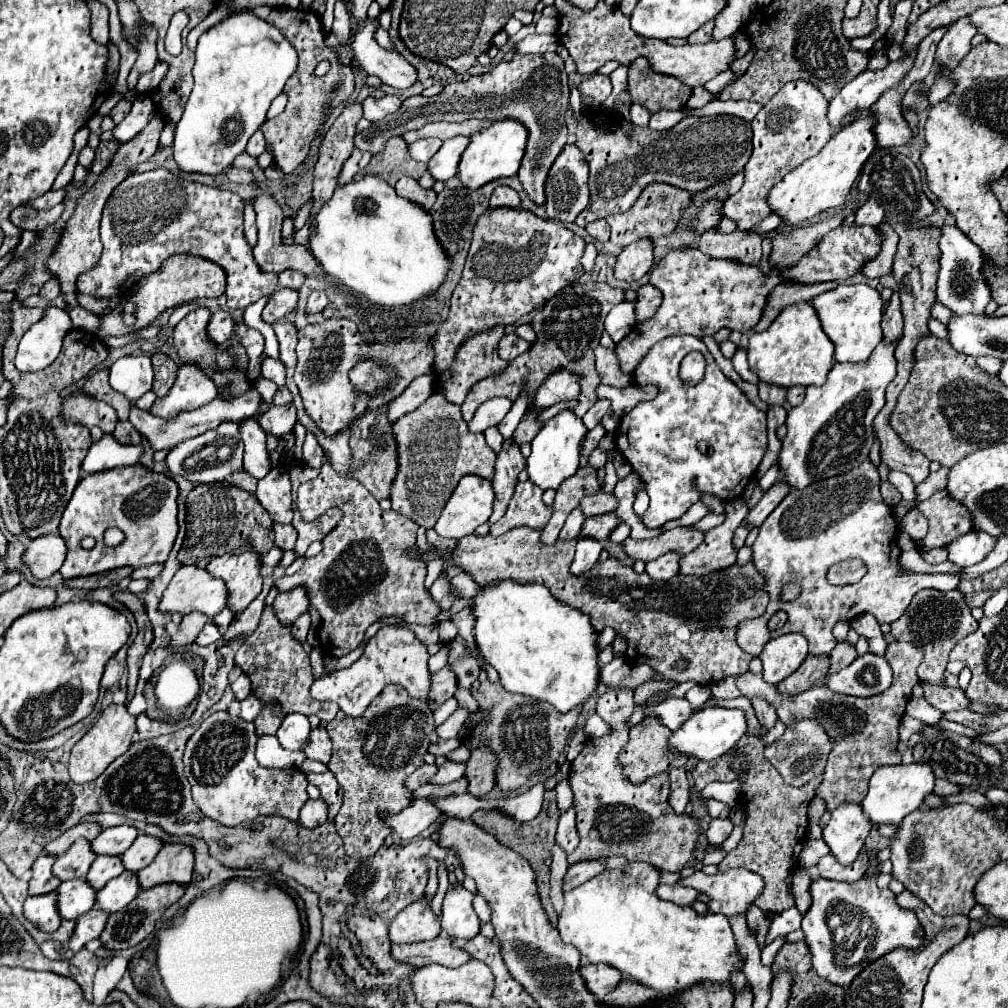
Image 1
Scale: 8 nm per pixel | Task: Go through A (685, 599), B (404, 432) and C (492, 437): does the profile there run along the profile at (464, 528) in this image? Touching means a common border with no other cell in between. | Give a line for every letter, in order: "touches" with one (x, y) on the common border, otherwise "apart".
A: touches (465, 535)
B: touches (455, 488)
C: apart

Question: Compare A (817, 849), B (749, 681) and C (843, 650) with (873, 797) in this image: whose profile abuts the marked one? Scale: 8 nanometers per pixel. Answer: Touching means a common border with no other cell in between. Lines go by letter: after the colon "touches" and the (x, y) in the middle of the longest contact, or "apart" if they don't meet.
A: apart
B: touches (873, 773)
C: apart

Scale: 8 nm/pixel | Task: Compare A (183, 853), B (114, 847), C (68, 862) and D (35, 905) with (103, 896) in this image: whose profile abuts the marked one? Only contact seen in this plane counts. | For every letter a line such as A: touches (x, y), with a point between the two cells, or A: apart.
A: touches (138, 881)
B: apart
C: apart
D: apart

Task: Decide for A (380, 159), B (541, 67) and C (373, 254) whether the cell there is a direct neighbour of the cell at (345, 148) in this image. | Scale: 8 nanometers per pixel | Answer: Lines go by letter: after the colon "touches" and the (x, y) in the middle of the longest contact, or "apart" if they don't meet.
A: apart
B: touches (353, 140)
C: touches (326, 202)

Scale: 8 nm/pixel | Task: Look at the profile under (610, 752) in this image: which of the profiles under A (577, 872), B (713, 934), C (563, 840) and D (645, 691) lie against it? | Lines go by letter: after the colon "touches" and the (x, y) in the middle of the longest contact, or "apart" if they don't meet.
A: touches (586, 860)
B: touches (645, 861)
C: touches (576, 829)
D: touches (633, 699)

